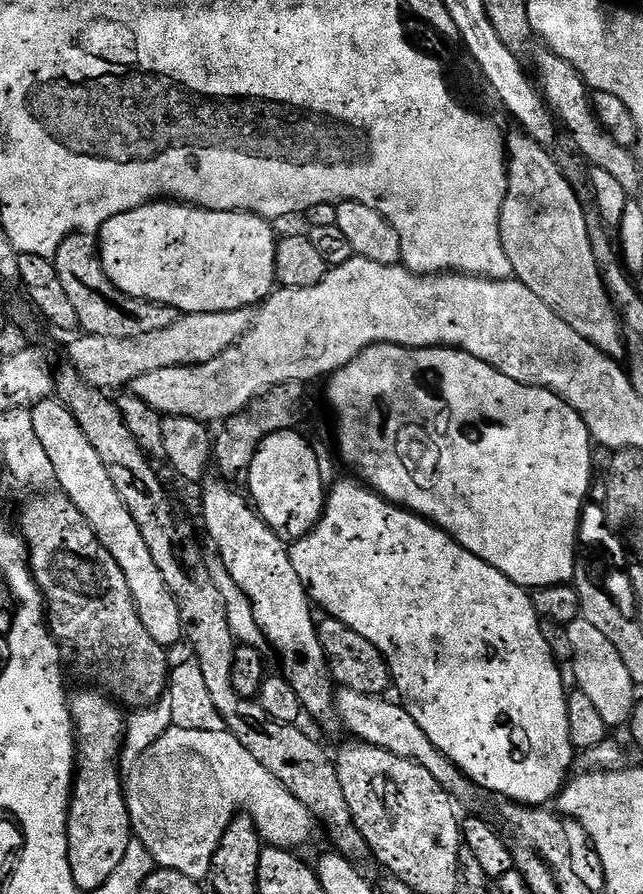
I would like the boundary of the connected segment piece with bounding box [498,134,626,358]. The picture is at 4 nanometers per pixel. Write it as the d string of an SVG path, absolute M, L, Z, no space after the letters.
M528 135L507 137L508 189L502 210L498 213L498 235L502 238L506 259L512 267L512 276L530 286L530 290L534 290L534 294L538 294L538 298L542 298L542 302L546 302L546 306L550 306L550 310L554 310L554 314L562 318L562 322L578 330L578 334L582 334L586 342L598 346L598 350L602 350L607 356L623 357L626 349L620 313L612 305L612 299L604 285L604 275L600 273L600 267L594 258L593 229L588 228L588 216L584 213L584 204L580 201L579 194L572 189L551 154L547 147Z

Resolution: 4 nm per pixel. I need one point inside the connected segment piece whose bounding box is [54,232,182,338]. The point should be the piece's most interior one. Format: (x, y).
(102, 310)

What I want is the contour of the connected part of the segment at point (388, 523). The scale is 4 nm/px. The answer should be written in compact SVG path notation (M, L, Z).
M359 479L340 480L331 485L324 501L324 517L316 523L312 532L306 533L301 540L291 545L294 570L298 570L298 578L302 578L304 588L308 591L308 599L317 609L325 608L327 615L333 620L346 622L350 630L358 630L362 638L374 642L378 650L386 659L392 670L395 691L400 691L399 699L404 709L412 715L414 722L422 726L426 738L434 742L434 746L451 764L455 764L477 789L497 792L504 796L505 801L525 806L548 806L564 791L570 773L574 768L574 761L578 755L573 747L570 734L570 718L568 717L569 693L564 690L564 676L552 657L552 648L544 637L542 621L534 610L532 597L523 588L519 588L510 578L506 578L494 566L490 566L482 558L470 554L460 543L447 532L436 527L423 516L409 512L407 508L400 508L390 503L384 497L365 486Z

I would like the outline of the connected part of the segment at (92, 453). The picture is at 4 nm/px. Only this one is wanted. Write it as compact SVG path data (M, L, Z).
M49 398L33 404L30 411L34 418L34 434L38 434L38 442L42 442L46 458L50 458L59 491L68 496L78 510L82 510L102 546L106 546L106 550L114 554L114 562L122 566L138 618L142 618L142 626L146 626L150 638L166 650L172 650L179 640L185 639L178 602L174 602L174 594L170 594L166 578L162 578L162 570L158 570L154 563L150 546L146 546L146 538L142 538L142 530L138 530L138 522L134 522L130 510L122 502L122 494L118 494L114 482L110 482L110 474L106 474L106 466L102 466L102 458L98 458L98 450L90 446L90 438L82 434L82 426L78 426L74 414L70 414L59 399Z

